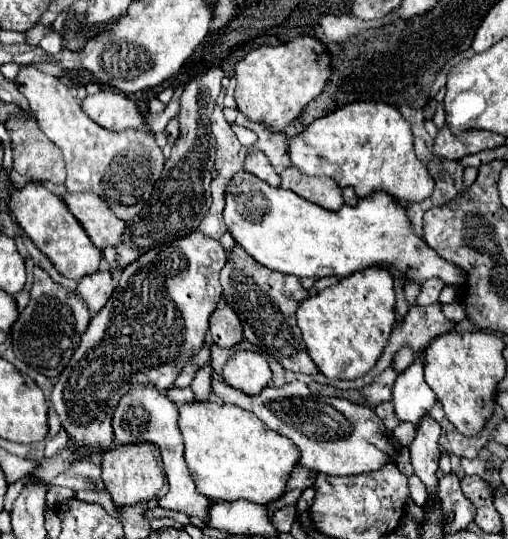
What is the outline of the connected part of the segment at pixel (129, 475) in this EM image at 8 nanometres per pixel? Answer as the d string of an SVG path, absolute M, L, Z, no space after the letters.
M126 443L102 455L102 481L110 493L114 505L134 505L140 501L160 499L168 491L164 467L160 461L160 451L154 443Z

